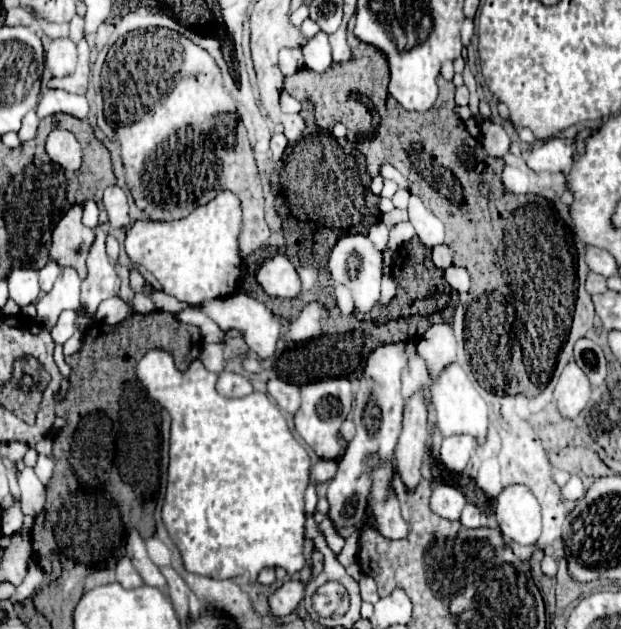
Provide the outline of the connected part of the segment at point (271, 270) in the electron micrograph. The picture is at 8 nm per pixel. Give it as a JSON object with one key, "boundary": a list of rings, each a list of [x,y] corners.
{"boundary":[[[276,255],[258,267],[256,279],[268,295],[296,297],[300,293],[300,277],[284,255]]]}

